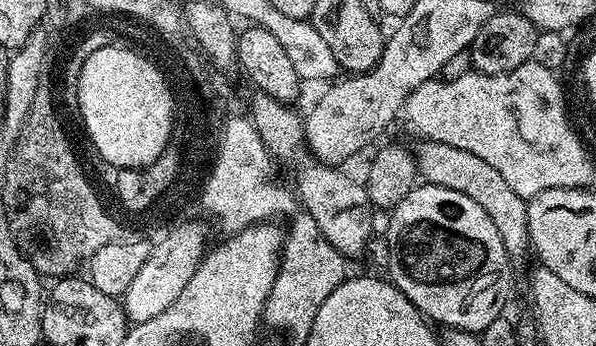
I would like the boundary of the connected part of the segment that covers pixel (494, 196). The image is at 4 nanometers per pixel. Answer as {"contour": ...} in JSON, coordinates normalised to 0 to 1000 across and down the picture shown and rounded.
{"contour":[[[710,405],[710,419],[698,431],[698,462],[706,520],[718,535],[752,540],[752,552],[772,552],[772,564],[785,564],[792,587],[805,587],[812,610],[819,610],[819,633],[832,645],[832,668],[839,668],[839,691],[846,691],[846,725],[857,757],[869,760],[883,743],[883,720],[891,717],[889,671],[886,668],[884,578],[852,540],[851,520],[790,436],[772,434],[725,405]]]}

